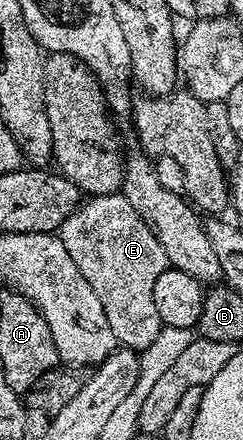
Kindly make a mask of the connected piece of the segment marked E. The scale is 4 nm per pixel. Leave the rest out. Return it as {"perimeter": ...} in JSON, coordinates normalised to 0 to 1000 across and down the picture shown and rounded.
{"perimeter":[[[502,436],[374,443],[247,511],[239,536],[325,618],[399,666],[403,682],[420,684],[424,709],[481,780],[514,793],[564,800],[609,791],[671,743],[663,720],[638,702],[634,648],[667,618],[695,611],[695,600],[667,555],[654,555],[613,514],[568,491],[551,468],[519,455]]]}

